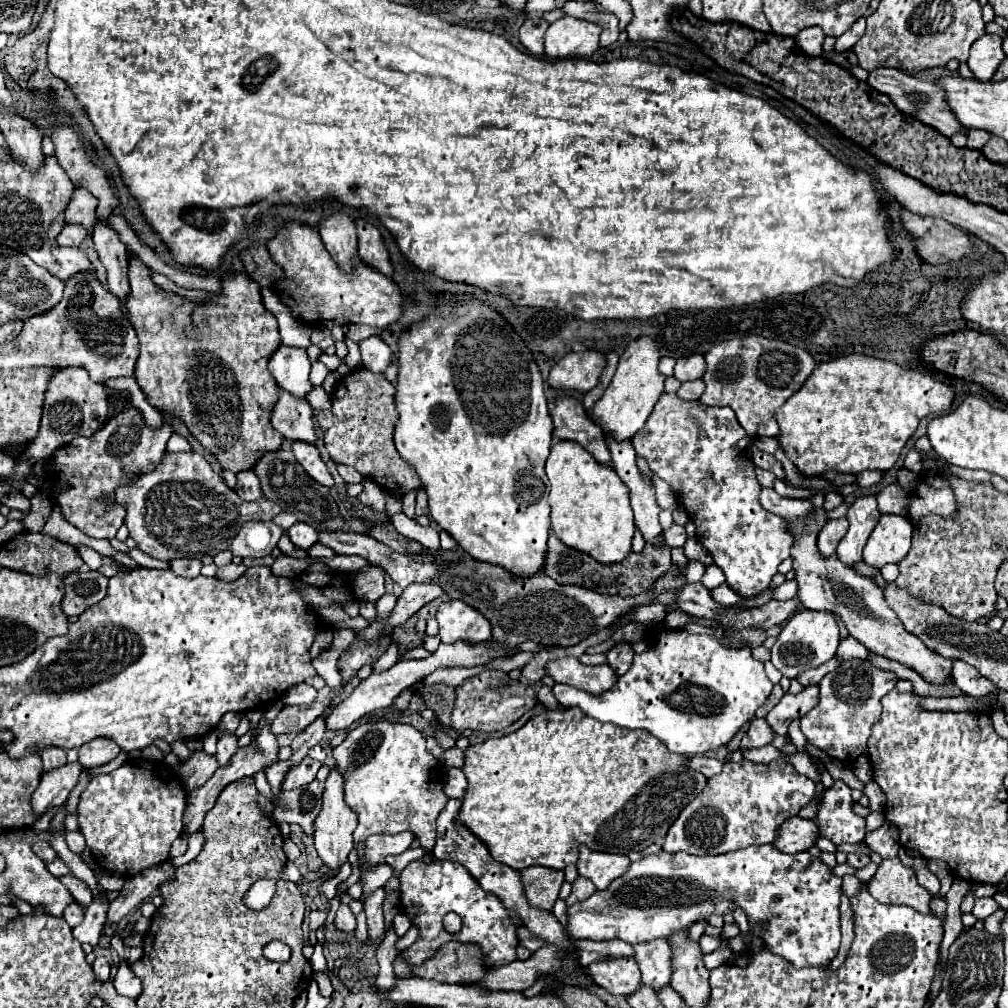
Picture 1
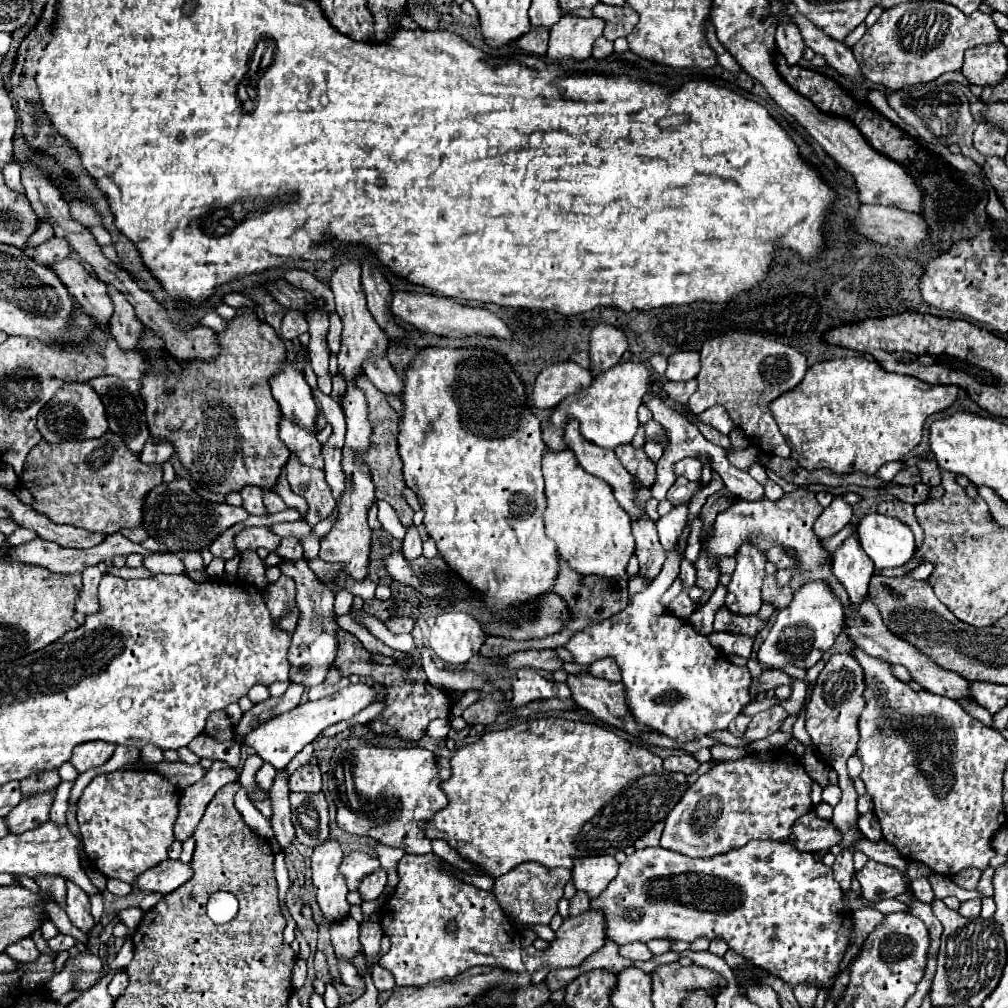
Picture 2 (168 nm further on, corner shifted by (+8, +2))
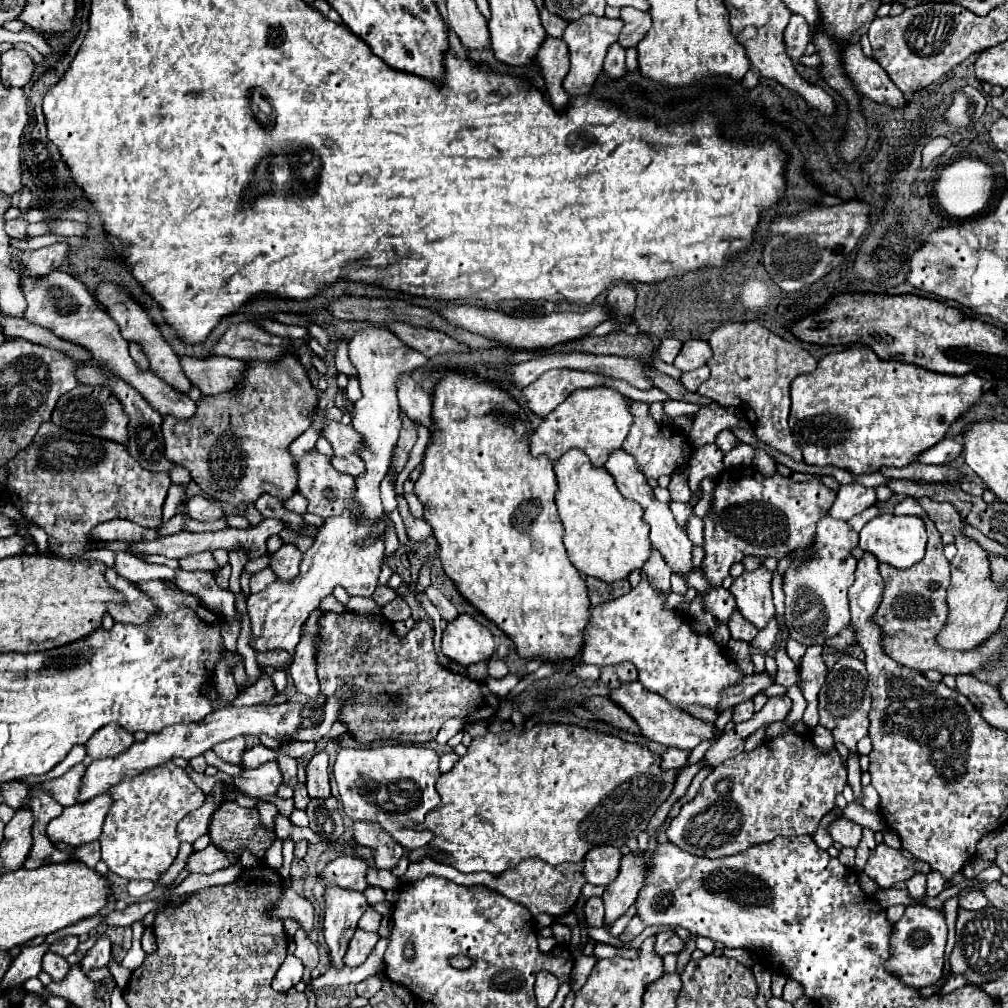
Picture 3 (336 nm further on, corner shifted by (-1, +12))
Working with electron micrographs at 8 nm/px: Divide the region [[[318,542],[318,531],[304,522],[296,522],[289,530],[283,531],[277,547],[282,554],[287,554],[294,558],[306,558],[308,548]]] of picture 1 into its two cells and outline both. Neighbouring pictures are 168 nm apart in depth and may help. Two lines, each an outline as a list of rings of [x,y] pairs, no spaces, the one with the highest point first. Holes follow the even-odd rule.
[[[296,522],[289,530],[287,530],[289,538],[295,546],[298,546],[308,551],[308,548],[312,547],[318,542],[318,531],[313,527],[304,522]]]
[[[283,531],[283,534],[281,534],[277,547],[280,549],[280,551],[282,551],[282,554],[287,554],[294,558],[306,558],[306,555],[308,555],[307,550],[295,546],[286,531]]]

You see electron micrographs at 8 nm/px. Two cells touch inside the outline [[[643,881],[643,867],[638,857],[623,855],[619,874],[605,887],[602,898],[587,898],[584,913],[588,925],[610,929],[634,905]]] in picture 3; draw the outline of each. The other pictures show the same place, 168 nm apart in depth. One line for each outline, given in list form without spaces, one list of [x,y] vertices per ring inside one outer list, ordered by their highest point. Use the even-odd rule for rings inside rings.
[[[623,855],[617,878],[605,887],[602,895],[604,920],[602,927],[610,929],[634,905],[644,881],[643,867],[638,857]]]
[[[599,896],[587,898],[584,913],[588,925],[602,927],[602,922],[604,920],[604,903],[602,898]]]

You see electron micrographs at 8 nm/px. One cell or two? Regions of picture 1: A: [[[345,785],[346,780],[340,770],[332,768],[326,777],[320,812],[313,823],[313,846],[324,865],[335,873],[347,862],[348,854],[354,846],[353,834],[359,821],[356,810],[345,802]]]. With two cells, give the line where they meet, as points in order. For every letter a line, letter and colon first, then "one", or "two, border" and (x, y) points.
A: one

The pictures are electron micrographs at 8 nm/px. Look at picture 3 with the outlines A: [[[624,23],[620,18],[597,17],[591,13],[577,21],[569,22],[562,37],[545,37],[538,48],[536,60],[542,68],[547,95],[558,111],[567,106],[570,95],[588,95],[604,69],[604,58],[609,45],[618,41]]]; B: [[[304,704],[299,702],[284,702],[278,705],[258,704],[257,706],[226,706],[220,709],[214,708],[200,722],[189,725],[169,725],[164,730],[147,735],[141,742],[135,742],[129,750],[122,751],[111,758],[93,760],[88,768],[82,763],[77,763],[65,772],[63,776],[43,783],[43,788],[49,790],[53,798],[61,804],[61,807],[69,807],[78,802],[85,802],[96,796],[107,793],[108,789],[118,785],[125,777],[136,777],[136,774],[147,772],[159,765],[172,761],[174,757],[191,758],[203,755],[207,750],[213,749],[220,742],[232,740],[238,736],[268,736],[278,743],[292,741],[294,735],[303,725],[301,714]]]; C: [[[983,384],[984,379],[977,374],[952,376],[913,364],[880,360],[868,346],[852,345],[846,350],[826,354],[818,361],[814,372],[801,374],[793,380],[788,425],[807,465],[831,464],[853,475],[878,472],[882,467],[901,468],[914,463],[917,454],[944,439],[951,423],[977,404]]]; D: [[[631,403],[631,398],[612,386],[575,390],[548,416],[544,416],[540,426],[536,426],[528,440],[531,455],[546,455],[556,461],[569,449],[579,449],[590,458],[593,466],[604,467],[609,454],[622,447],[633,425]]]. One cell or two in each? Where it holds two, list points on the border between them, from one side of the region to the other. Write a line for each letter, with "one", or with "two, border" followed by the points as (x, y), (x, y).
A: two, border (562, 36), (568, 50), (569, 69), (561, 83), (562, 87), (570, 94)
B: two, border (86, 768), (82, 775), (80, 790), (77, 795), (78, 801)
C: one
D: one

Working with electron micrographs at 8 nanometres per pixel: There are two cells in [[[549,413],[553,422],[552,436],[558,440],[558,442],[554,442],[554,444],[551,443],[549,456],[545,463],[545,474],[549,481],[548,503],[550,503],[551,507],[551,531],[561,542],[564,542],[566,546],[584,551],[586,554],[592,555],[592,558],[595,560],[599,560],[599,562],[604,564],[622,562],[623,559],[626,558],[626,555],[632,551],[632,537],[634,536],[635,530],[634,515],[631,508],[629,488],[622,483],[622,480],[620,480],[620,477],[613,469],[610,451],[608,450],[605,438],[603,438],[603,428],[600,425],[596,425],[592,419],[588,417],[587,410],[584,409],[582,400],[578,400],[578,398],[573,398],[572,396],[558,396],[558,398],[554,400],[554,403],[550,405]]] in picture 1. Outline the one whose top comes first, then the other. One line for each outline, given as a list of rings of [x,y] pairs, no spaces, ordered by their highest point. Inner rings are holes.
[[[558,396],[550,405],[549,413],[553,422],[553,438],[576,442],[594,455],[598,462],[613,467],[610,451],[603,438],[603,428],[588,417],[582,400]]]
[[[560,440],[554,444],[551,443],[549,456],[545,463],[545,474],[549,481],[548,503],[551,507],[551,531],[557,538],[566,546],[584,551],[604,564],[622,562],[632,551],[635,523],[629,488],[622,483],[613,467],[598,462],[595,456],[587,452],[580,444]]]

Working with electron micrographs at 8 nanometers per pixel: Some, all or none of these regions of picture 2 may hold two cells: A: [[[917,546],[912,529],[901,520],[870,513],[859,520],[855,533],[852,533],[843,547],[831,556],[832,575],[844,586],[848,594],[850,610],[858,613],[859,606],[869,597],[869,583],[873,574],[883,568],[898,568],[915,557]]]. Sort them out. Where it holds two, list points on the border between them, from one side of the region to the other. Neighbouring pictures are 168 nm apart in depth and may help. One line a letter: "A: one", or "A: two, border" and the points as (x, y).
A: two, border (855, 532), (860, 547), (872, 562), (876, 571)

